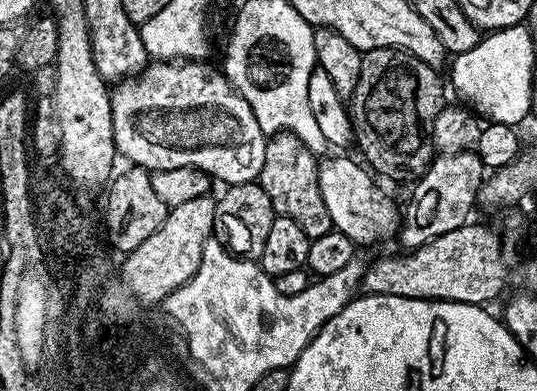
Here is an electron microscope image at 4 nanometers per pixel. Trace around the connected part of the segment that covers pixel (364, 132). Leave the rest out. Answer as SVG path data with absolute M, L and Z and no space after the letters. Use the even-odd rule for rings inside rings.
M380 47L377 50L363 51L363 55L362 72L358 72L358 84L350 99L355 145L360 145L365 158L363 161L377 175L415 180L428 171L428 165L434 157L432 126L446 105L444 86L440 83L441 75L405 50Z

